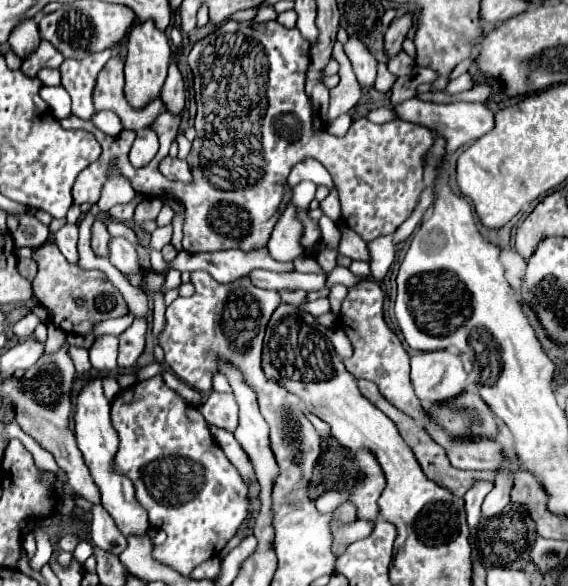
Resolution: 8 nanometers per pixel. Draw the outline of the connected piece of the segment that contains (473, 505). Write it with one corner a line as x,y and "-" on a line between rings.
476,482
466,494
466,516
468,516
468,526
476,528
482,520
482,502
486,498
486,494
492,490
490,482

